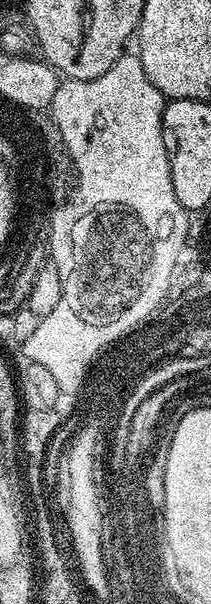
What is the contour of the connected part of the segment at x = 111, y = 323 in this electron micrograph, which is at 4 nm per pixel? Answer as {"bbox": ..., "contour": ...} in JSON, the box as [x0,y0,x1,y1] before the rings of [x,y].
{"bbox":[20,53,191,393],"contour":[[[124,53],[100,77],[91,79],[66,79],[59,82],[56,97],[52,97],[48,110],[61,124],[63,135],[81,168],[82,191],[79,199],[58,211],[54,220],[54,239],[51,243],[52,262],[60,273],[60,301],[54,315],[38,327],[34,339],[20,344],[21,353],[34,355],[34,362],[56,377],[62,393],[68,393],[68,385],[78,385],[82,368],[91,355],[114,335],[122,335],[126,327],[134,327],[166,291],[166,279],[170,279],[170,263],[179,263],[187,246],[186,234],[190,231],[191,216],[176,201],[176,189],[172,189],[172,169],[168,165],[168,153],[164,149],[162,111],[167,100],[148,81],[144,65],[137,54]]]}

